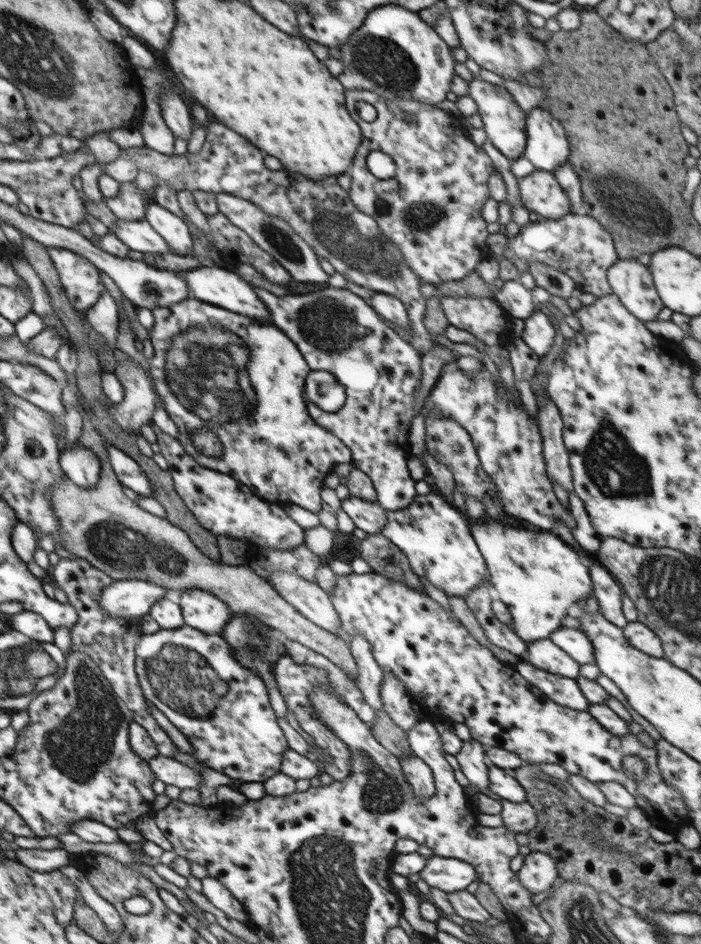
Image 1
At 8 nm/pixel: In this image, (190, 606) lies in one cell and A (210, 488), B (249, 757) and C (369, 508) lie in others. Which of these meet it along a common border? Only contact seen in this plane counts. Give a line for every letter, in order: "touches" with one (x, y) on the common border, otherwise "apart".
A: apart
B: touches (201, 630)
C: apart

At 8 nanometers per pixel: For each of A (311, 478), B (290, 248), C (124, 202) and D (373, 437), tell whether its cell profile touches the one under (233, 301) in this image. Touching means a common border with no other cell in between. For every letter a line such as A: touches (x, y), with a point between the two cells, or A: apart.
A: touches (231, 311)
B: apart
C: apart
D: touches (263, 303)

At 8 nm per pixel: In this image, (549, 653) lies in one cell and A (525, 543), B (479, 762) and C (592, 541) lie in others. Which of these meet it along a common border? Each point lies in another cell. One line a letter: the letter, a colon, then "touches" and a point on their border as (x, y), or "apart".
A: touches (537, 639)
B: apart
C: apart

